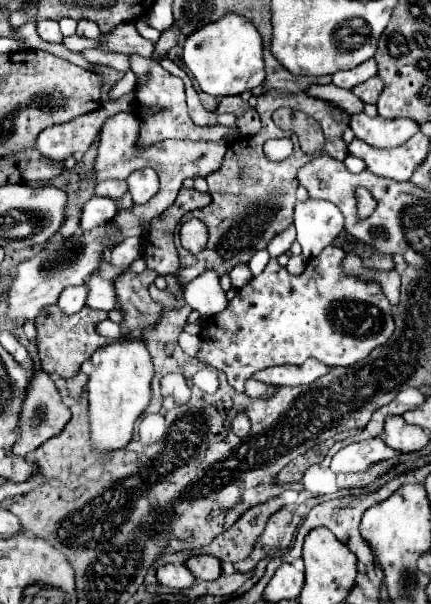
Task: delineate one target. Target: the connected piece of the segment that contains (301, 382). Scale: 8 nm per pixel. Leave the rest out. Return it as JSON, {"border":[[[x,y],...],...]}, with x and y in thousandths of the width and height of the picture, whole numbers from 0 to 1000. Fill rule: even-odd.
{"border":[[[717,593],[703,606],[615,609],[615,616],[596,616],[592,629],[606,629],[615,636],[643,636],[643,639],[717,639],[735,626],[754,623],[759,616],[763,616],[763,606]]]}

